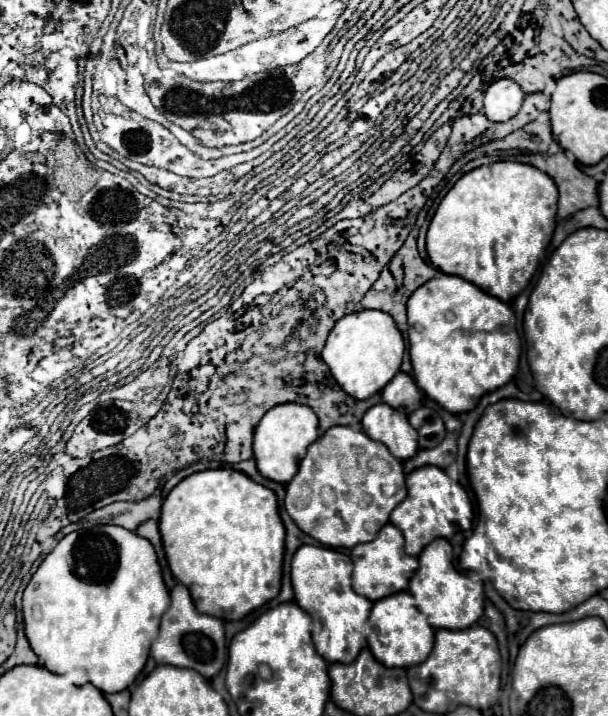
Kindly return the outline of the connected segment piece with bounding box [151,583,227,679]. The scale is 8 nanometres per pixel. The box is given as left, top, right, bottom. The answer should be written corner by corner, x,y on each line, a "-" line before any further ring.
177,583
171,591
171,607
161,617
161,629
157,639
151,645
151,655
157,663
187,667
201,673
205,679
211,679
219,673
225,663
225,629
223,621
195,609
195,603
189,595
189,589

